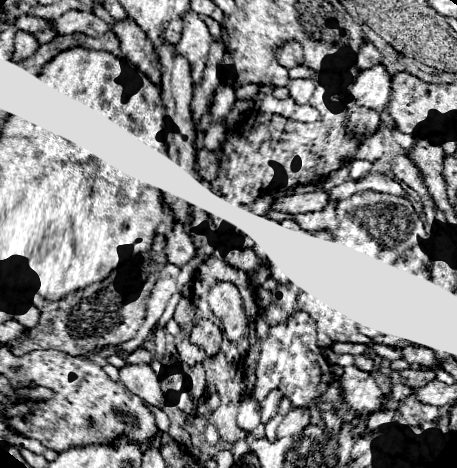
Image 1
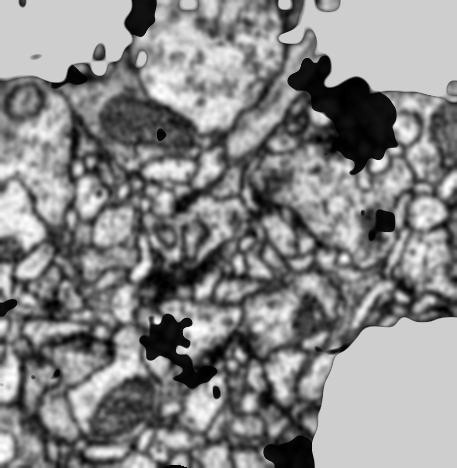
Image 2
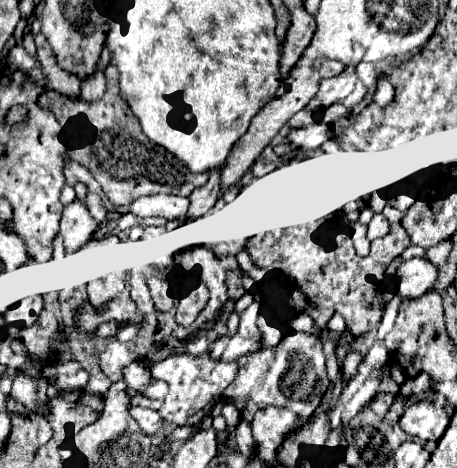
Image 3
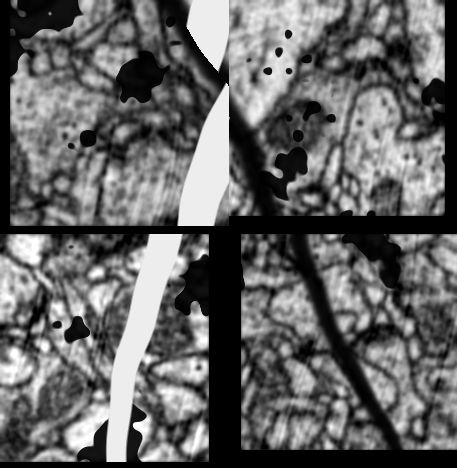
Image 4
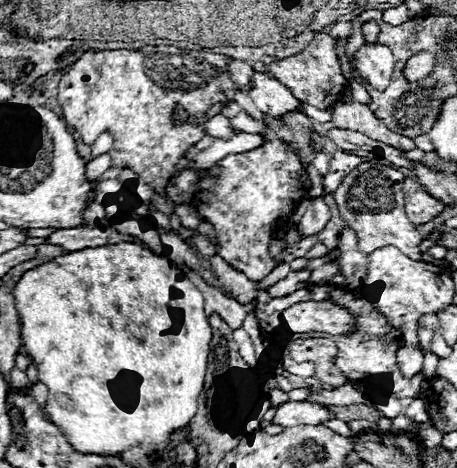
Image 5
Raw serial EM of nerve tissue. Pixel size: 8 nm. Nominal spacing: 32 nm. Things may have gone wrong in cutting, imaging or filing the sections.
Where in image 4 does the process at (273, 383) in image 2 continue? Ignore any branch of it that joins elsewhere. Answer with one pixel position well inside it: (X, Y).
(192, 370)

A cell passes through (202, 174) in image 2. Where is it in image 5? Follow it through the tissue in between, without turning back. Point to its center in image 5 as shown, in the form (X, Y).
(233, 313)

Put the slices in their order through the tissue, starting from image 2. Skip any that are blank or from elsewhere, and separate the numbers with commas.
2, 3, 1, 5, 4

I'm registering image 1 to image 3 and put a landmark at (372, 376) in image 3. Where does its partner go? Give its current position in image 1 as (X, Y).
(423, 160)

